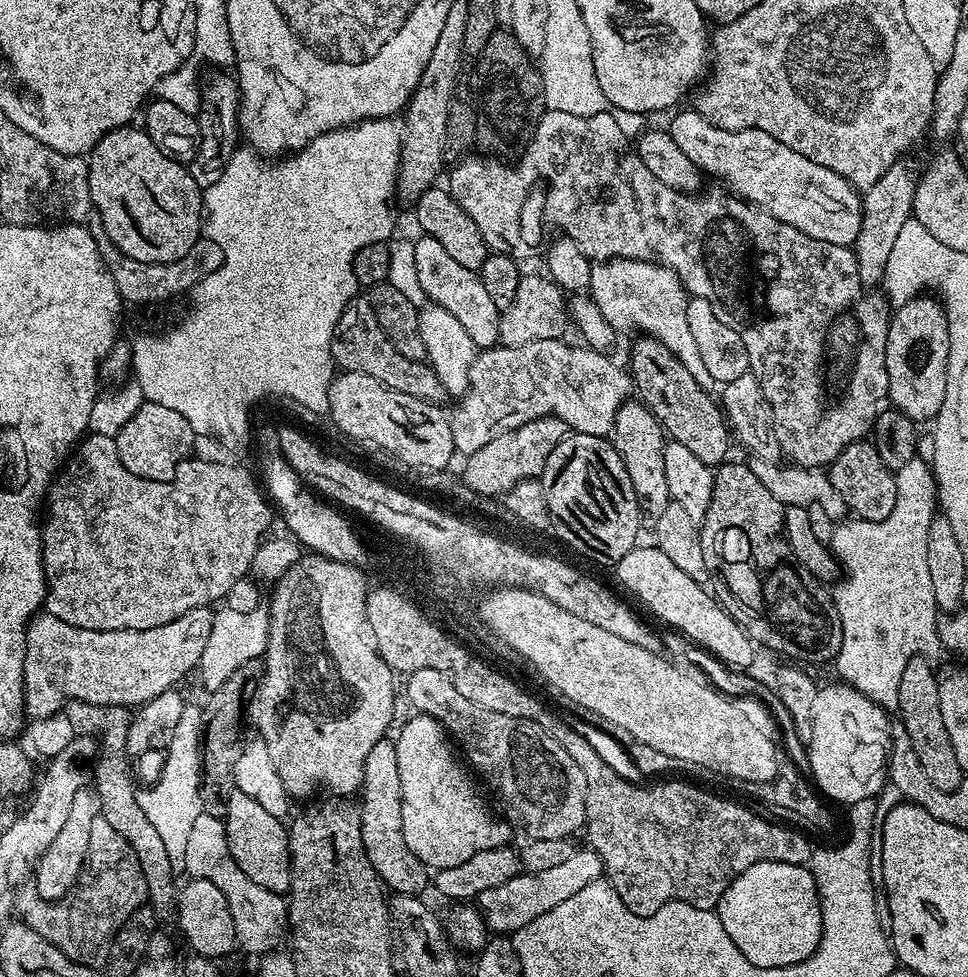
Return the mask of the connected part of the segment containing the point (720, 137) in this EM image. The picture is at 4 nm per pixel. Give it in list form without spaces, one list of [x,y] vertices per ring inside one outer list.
[[[694,108],[677,111],[668,125],[682,154],[705,175],[720,178],[741,199],[756,204],[804,234],[835,245],[853,245],[861,229],[863,201],[859,191],[836,171],[790,149],[766,131],[726,131],[702,118]]]

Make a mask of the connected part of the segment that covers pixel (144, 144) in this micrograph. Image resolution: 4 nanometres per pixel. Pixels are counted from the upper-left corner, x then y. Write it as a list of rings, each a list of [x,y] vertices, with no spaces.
[[[140,126],[110,130],[87,153],[86,159],[92,207],[95,215],[102,218],[107,243],[112,243],[115,251],[138,262],[151,264],[174,262],[190,254],[196,241],[201,239],[205,210],[202,189],[198,182],[194,182],[185,165],[174,162],[174,158],[166,158],[166,154],[162,154],[162,150],[150,142],[148,133]]]

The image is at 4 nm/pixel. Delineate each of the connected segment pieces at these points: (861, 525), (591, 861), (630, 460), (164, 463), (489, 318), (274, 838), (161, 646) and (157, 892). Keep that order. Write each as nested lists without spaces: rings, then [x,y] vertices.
[[[917,458],[906,462],[906,466],[899,468],[894,475],[896,501],[894,510],[890,510],[890,518],[879,522],[837,523],[830,545],[842,569],[842,579],[834,588],[838,618],[842,618],[842,646],[836,655],[834,668],[840,671],[839,679],[843,683],[856,688],[885,710],[899,709],[898,690],[909,662],[917,658],[932,658],[942,648],[937,635],[938,609],[932,593],[930,566],[926,566],[930,522],[938,515],[936,474],[927,459]]]
[[[580,846],[574,854],[570,854],[569,860],[551,870],[524,872],[510,878],[510,882],[502,882],[502,886],[494,886],[494,890],[486,890],[478,897],[478,908],[484,923],[493,933],[515,934],[534,922],[534,918],[554,910],[558,902],[566,902],[570,894],[578,894],[578,890],[603,876],[604,862],[600,855],[591,846]]]
[[[629,399],[628,403],[620,409],[616,416],[616,426],[610,436],[610,443],[622,458],[626,466],[626,474],[630,474],[630,486],[634,486],[634,494],[638,498],[638,506],[645,517],[649,516],[649,521],[655,522],[666,510],[666,506],[672,503],[670,486],[666,486],[666,462],[662,462],[662,454],[666,443],[666,433],[662,425],[656,421],[656,415],[649,410],[647,404],[639,399]]]
[[[145,402],[140,405],[134,418],[130,418],[130,422],[118,430],[114,439],[118,458],[122,466],[130,470],[130,474],[138,474],[138,478],[143,480],[169,481],[176,475],[182,461],[193,455],[192,443],[197,443],[198,437],[182,414],[166,406],[158,406],[158,402]]]
[[[426,235],[419,237],[420,241],[412,248],[412,264],[416,267],[416,280],[420,288],[429,297],[431,303],[442,306],[458,318],[458,323],[466,329],[466,334],[474,338],[477,349],[494,348],[500,344],[498,326],[500,325],[501,309],[486,294],[486,286],[482,286],[479,275],[466,266],[458,266],[454,258],[434,238]]]
[[[237,791],[229,793],[222,819],[228,839],[228,853],[234,858],[238,870],[242,870],[250,882],[266,886],[266,890],[287,893],[292,886],[292,858],[288,854],[288,828],[285,821],[274,818],[274,814],[269,814],[260,803],[254,802],[254,798]]]
[[[211,607],[195,608],[182,618],[174,618],[174,622],[166,622],[166,626],[154,626],[150,630],[86,630],[78,626],[70,626],[58,618],[47,614],[37,614],[33,616],[31,624],[28,625],[28,645],[24,651],[24,711],[32,720],[55,716],[68,704],[69,701],[80,700],[83,703],[96,704],[99,708],[117,710],[123,704],[134,704],[133,706],[143,706],[148,701],[158,698],[163,692],[169,691],[173,687],[175,680],[186,675],[188,671],[195,669],[202,658],[202,650],[206,650],[206,642],[210,638],[212,629],[212,617],[214,615]]]
[[[111,728],[100,734],[100,747],[95,757],[92,771],[94,770],[94,786],[100,814],[106,818],[106,822],[122,834],[138,858],[142,866],[143,877],[147,884],[147,901],[155,913],[166,911],[170,904],[176,900],[176,885],[174,886],[174,869],[170,866],[169,855],[166,854],[166,846],[162,838],[154,830],[154,826],[142,814],[141,804],[137,788],[134,788],[132,774],[130,772],[130,756],[126,751],[127,732],[124,728]]]

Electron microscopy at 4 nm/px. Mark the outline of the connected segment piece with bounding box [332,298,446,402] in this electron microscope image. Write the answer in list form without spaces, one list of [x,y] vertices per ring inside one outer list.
[[[353,298],[342,310],[332,335],[332,358],[337,369],[366,374],[402,394],[410,394],[414,398],[429,402],[445,399],[444,387],[432,365],[424,360],[411,360],[394,350],[382,326],[378,326],[378,318],[374,318],[367,299]]]

